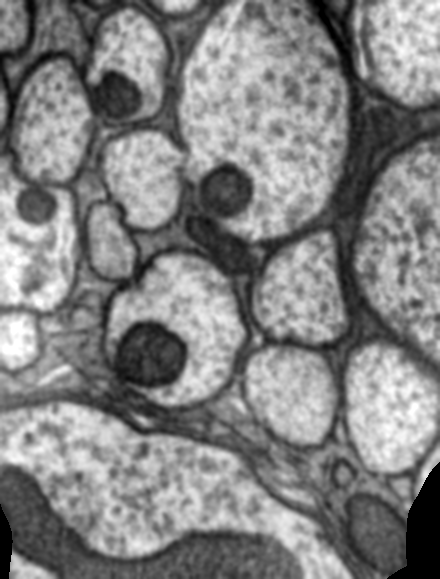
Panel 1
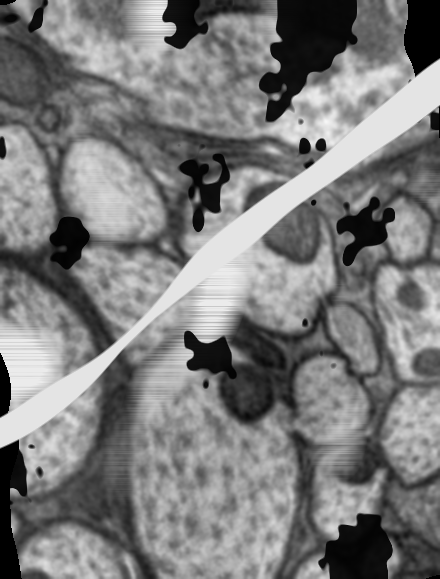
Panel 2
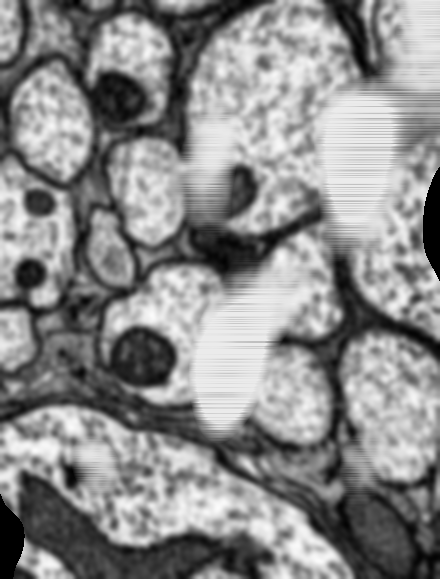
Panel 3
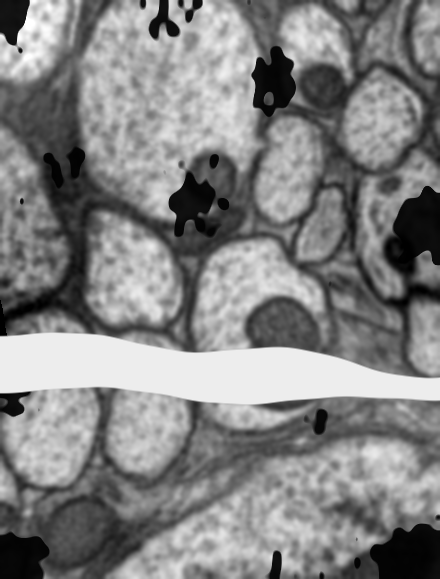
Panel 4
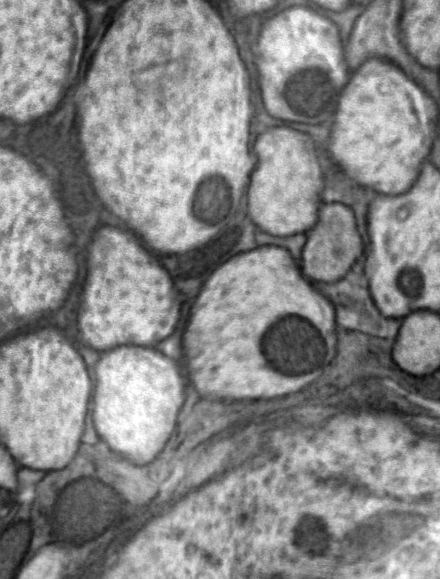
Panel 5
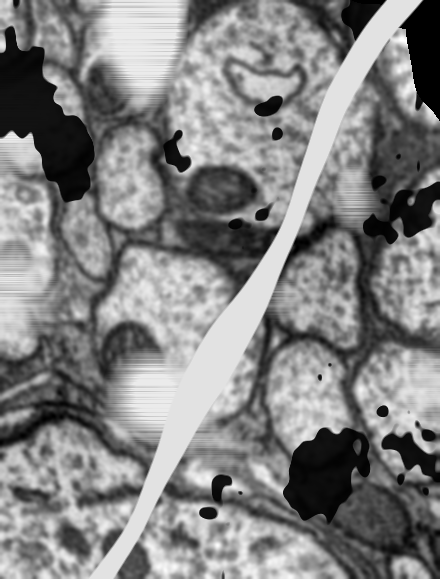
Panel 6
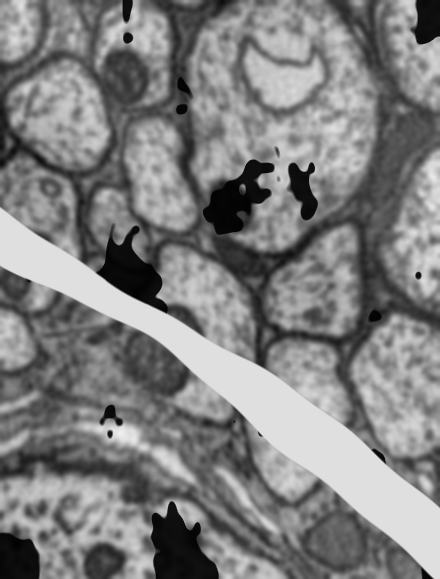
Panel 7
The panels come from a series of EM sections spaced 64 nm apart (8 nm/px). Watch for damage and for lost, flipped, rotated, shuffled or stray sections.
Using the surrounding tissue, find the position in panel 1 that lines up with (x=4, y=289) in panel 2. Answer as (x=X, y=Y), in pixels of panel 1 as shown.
(x=418, y=316)

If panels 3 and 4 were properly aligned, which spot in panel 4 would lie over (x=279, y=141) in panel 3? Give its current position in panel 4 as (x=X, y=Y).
(x=166, y=126)

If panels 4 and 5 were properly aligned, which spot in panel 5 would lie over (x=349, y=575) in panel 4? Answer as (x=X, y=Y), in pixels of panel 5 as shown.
(x=345, y=541)

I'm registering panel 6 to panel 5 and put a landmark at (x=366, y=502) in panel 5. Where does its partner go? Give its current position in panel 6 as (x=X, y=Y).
(x=75, y=505)

